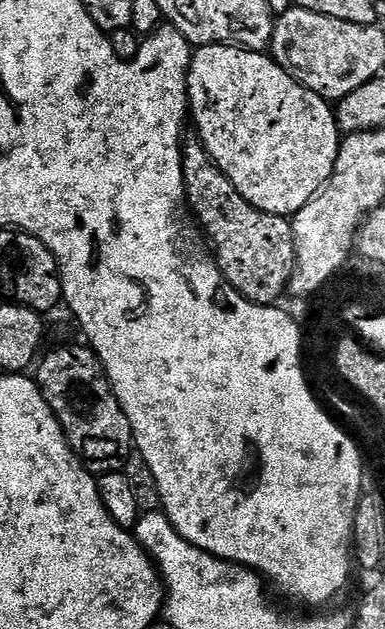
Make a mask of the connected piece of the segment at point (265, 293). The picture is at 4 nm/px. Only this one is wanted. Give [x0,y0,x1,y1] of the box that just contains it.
[181,136,297,306]

